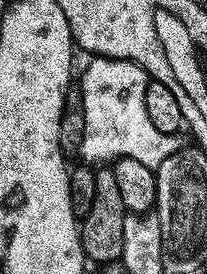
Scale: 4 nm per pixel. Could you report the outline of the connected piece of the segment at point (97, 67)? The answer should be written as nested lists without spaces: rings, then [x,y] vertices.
[[[99,56],[91,61],[80,81],[82,101],[84,102],[84,138],[80,156],[86,159],[83,161],[94,166],[122,158],[136,158],[136,162],[144,162],[144,166],[156,170],[160,166],[160,162],[164,162],[164,158],[168,158],[168,154],[172,154],[180,147],[180,140],[177,135],[169,136],[156,130],[156,126],[152,126],[152,118],[148,118],[146,71],[130,60],[110,60],[106,56]]]

